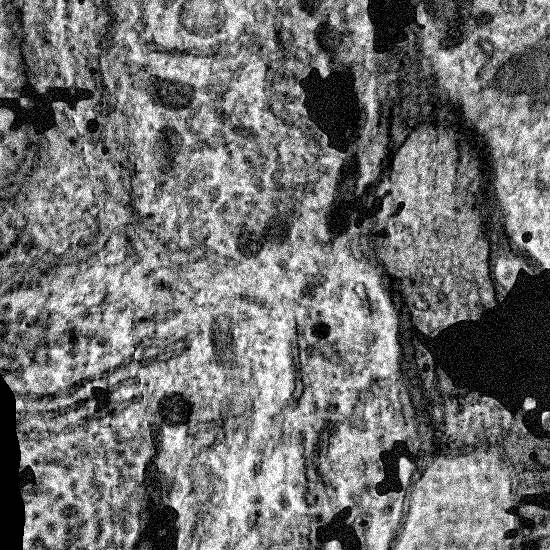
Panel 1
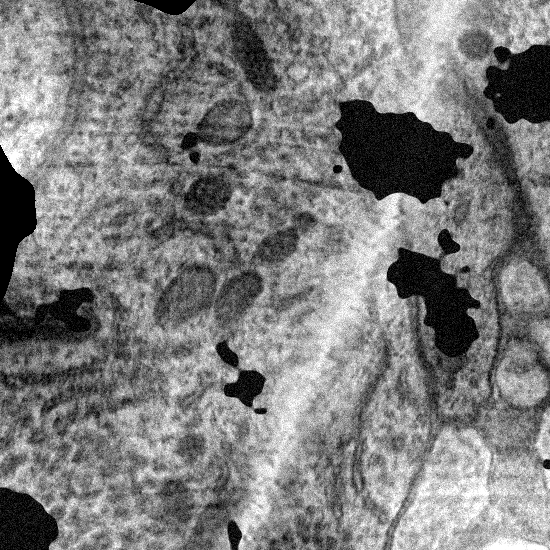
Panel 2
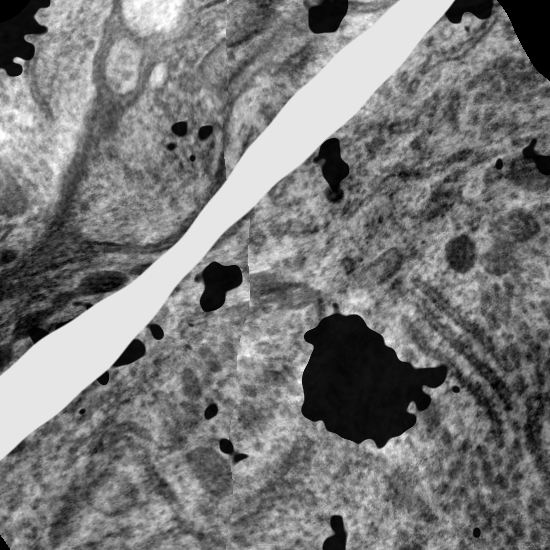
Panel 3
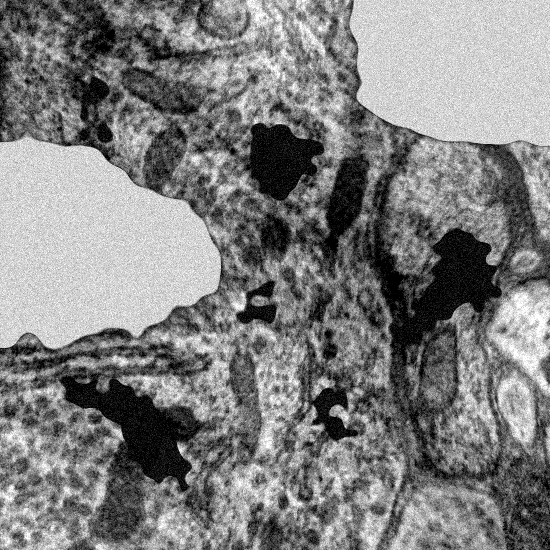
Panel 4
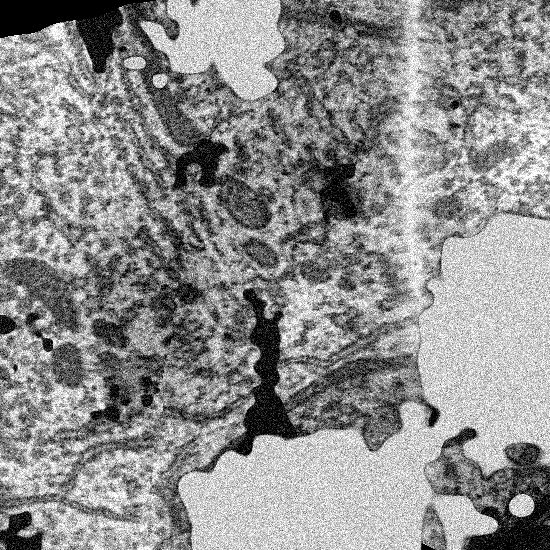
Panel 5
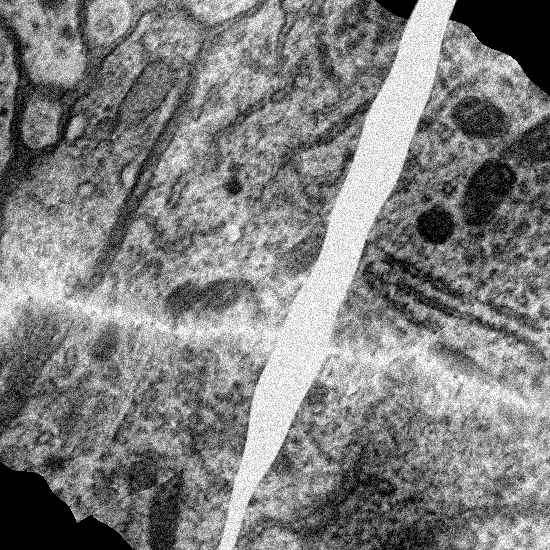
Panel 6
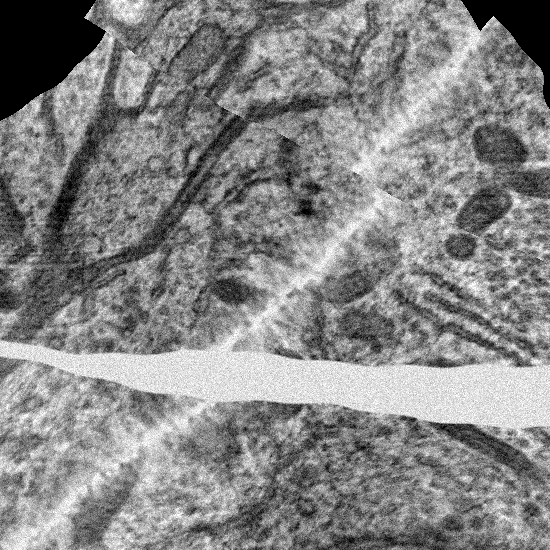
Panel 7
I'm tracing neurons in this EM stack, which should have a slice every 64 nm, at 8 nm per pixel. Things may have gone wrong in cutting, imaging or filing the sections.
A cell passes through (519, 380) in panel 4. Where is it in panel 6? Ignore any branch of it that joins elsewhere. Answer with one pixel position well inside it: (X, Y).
(108, 17)

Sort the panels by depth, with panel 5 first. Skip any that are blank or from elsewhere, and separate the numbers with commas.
5, 2, 7, 6, 3, 1, 4

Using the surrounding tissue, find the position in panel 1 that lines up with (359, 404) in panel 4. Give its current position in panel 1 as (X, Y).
(361, 395)

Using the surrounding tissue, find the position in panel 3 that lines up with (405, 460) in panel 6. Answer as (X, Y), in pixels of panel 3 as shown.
(334, 481)

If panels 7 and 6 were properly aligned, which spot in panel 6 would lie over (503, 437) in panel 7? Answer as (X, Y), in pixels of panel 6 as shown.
(500, 367)

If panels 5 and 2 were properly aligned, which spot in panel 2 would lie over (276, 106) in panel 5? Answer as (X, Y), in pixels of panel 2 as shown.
(113, 231)

